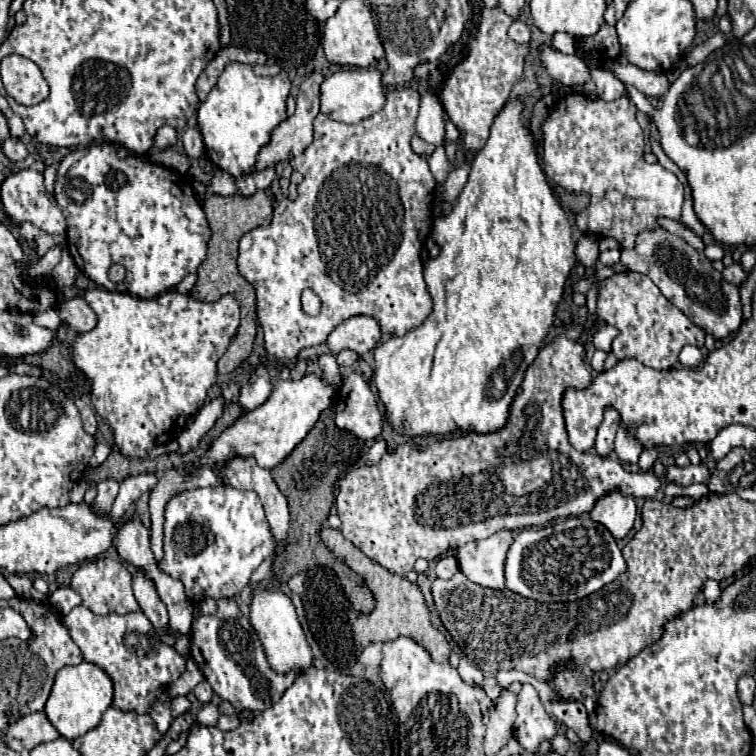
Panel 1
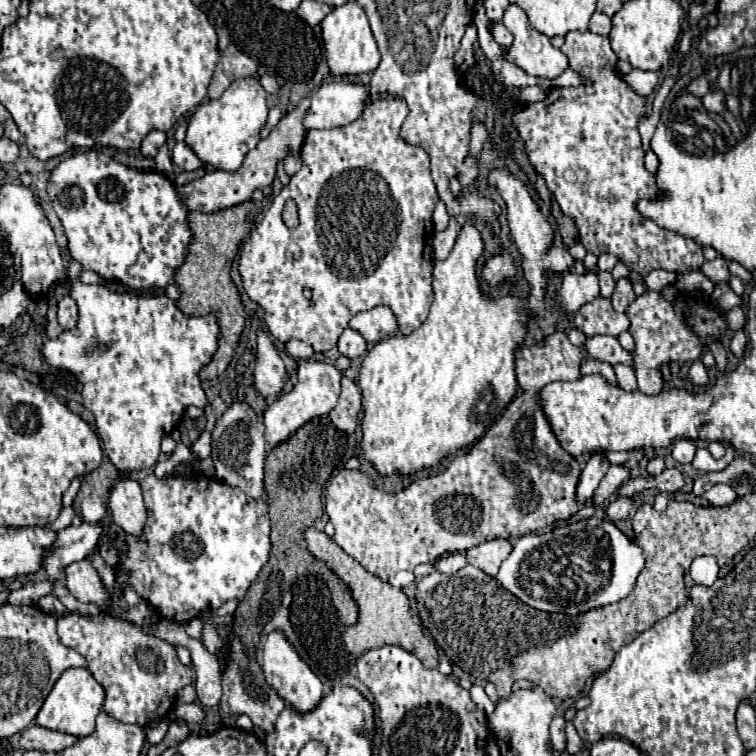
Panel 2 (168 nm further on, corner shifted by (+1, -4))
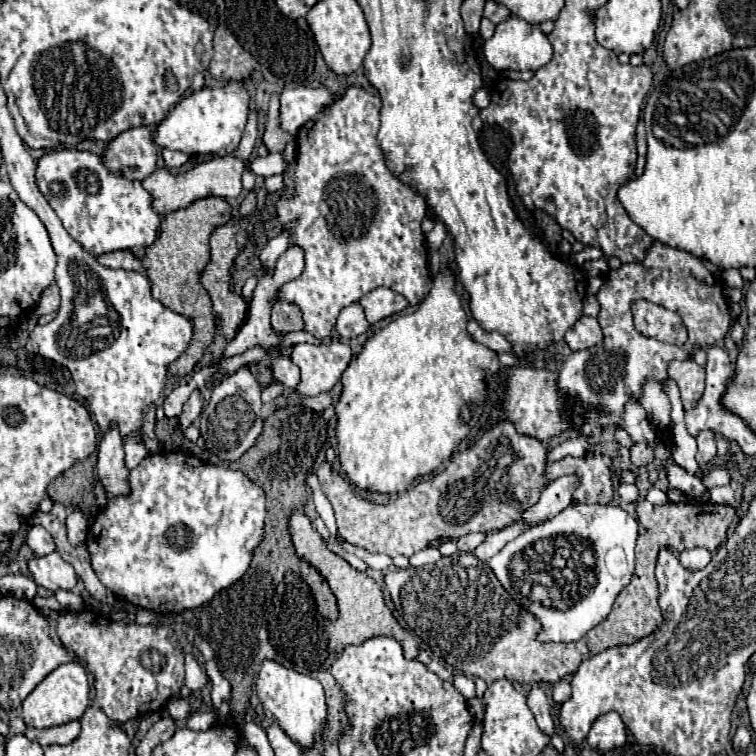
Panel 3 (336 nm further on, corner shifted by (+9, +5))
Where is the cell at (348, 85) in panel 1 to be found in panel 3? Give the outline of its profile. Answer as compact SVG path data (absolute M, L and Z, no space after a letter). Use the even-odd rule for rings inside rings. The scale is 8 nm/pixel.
M284 88L280 92L280 128L288 134L298 134L300 126L312 120L324 106L332 102L328 88Z

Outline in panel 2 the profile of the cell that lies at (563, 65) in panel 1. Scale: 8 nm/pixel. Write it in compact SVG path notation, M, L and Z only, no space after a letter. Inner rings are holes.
M510 3L504 11L504 17L502 17L502 23L508 27L508 31L512 31L514 35L514 43L506 55L508 61L516 63L518 67L522 67L528 75L534 75L534 77L544 77L544 79L556 79L558 75L562 75L566 69L570 69L570 63L568 63L568 57L552 47L550 39L546 35L542 35L540 31L536 31L530 21L528 21L528 15L524 15L524 9L522 7L516 7L516 3Z

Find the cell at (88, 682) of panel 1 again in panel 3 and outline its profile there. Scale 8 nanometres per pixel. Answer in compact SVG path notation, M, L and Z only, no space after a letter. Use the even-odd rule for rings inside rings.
M76 662L62 664L52 674L48 674L36 686L36 690L32 690L32 694L28 694L28 698L22 702L22 720L26 722L26 726L32 726L32 728L52 728L52 726L78 720L82 718L84 710L90 706L88 692L90 692L90 686L88 686L86 670Z

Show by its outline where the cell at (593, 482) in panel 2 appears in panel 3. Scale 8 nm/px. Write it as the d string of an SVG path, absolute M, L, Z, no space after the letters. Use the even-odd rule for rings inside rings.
M562 476L550 482L544 488L544 494L540 494L540 500L536 502L536 506L530 506L528 510L524 510L522 520L528 526L536 526L540 522L552 520L558 512L562 512L566 506L572 504L572 492L576 486L578 486L576 476Z

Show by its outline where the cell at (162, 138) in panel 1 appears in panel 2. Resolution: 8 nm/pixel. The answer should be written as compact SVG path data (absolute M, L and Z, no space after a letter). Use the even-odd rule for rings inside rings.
M152 131L152 133L142 141L140 151L142 151L144 157L156 157L158 149L160 149L164 143L166 143L166 133L164 133L164 131Z

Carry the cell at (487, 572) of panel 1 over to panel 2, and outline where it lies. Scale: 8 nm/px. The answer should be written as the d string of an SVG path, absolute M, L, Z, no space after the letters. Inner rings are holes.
M492 539L488 543L476 545L466 551L466 561L486 575L494 577L502 565L502 561L510 555L512 543L508 539Z

